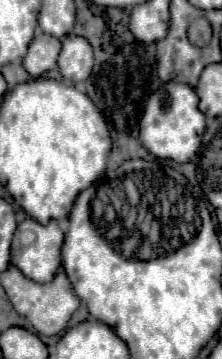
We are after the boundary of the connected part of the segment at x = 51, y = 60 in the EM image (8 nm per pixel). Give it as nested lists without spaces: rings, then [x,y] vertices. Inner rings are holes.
[[[39,34],[33,38],[33,42],[29,46],[23,66],[33,78],[37,78],[57,66],[59,52],[61,52],[61,40],[57,40],[55,36],[49,36],[49,34]]]

